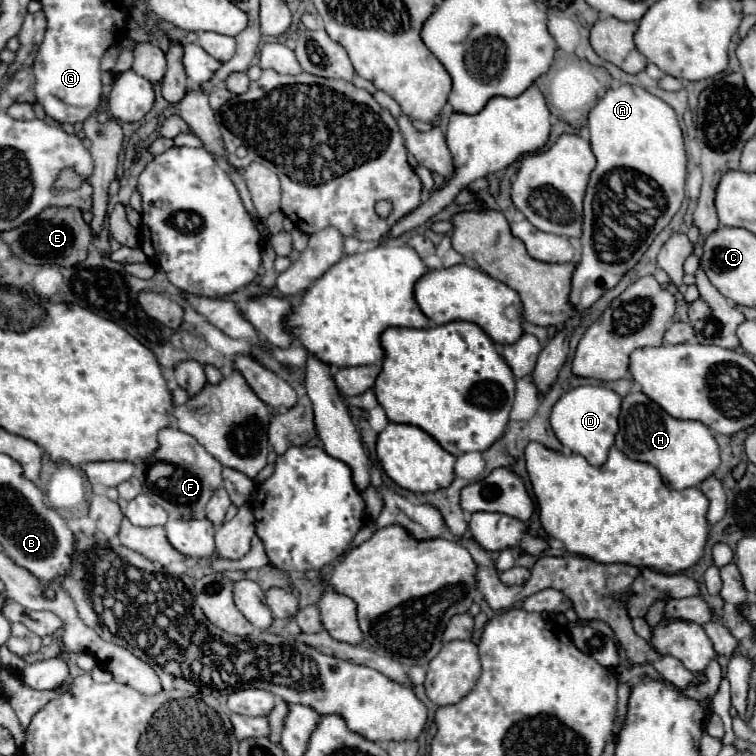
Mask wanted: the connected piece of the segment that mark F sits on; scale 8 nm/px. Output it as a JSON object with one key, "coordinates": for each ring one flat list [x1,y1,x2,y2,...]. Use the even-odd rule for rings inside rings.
{"coordinates":[[172,426,162,428,162,432,158,432,158,440,160,440,160,448,148,458,148,466,164,462,174,468,174,474,170,478,144,480,144,494,154,504,162,506,170,516,184,518,184,520,204,516,204,508,208,500,212,498,214,490,222,486,222,464,214,460,214,456,210,456,206,448,198,444,198,440,194,440,190,434,178,428]]}

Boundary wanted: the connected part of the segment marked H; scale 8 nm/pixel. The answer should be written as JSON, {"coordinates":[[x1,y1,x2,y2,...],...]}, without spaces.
{"coordinates":[[630,392,622,400,620,430,616,434,616,448,628,458,652,464,660,470,664,482,674,490,698,486,720,466,718,444,708,426,696,420,676,420,652,402,644,392]]}

